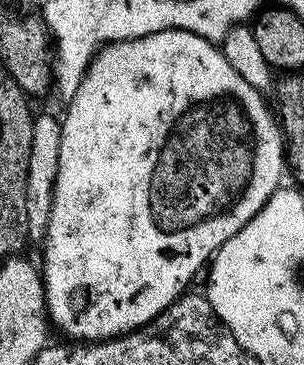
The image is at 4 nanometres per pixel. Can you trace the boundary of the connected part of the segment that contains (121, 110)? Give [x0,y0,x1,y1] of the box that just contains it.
[39,28,287,342]

